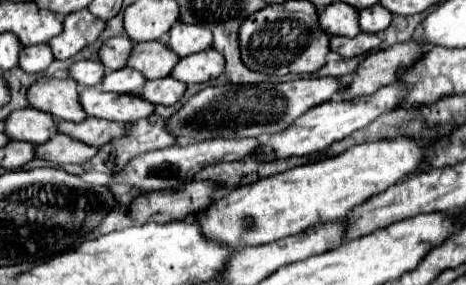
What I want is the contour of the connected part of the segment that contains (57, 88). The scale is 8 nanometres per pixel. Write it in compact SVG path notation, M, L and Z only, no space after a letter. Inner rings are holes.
M48 76L38 78L28 90L28 102L32 108L48 112L60 120L80 122L86 118L84 110L80 110L78 84L72 82L72 78L68 80Z

